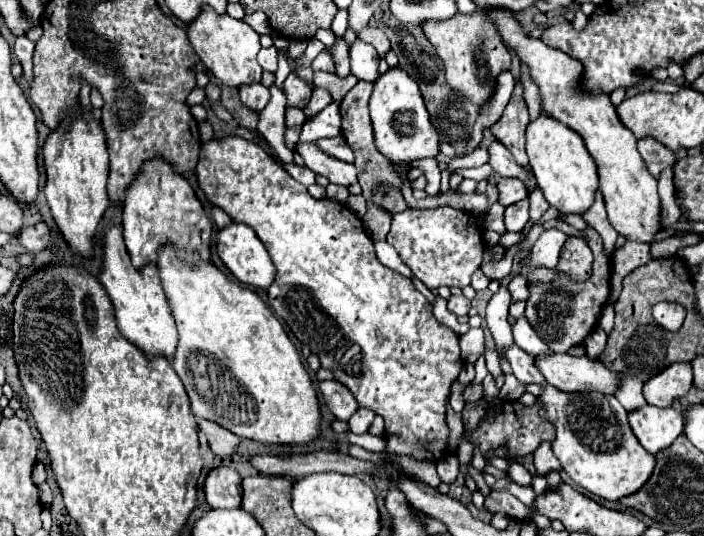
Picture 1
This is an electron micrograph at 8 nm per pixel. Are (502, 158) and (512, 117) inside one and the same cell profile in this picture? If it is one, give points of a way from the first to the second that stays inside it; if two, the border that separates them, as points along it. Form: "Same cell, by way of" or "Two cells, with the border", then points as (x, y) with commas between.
Two cells, with the border (496, 141), (500, 142), (500, 145), (505, 146), (521, 166), (529, 165)

